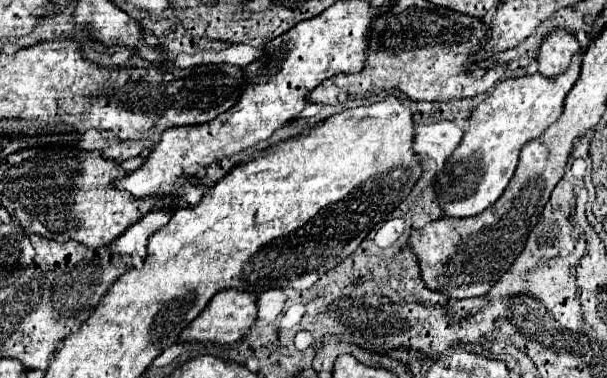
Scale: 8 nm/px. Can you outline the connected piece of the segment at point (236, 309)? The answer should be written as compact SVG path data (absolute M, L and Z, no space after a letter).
M221 290L217 292L205 310L183 330L179 342L217 342L217 344L233 344L241 340L251 324L257 318L257 300L249 292L241 290Z

